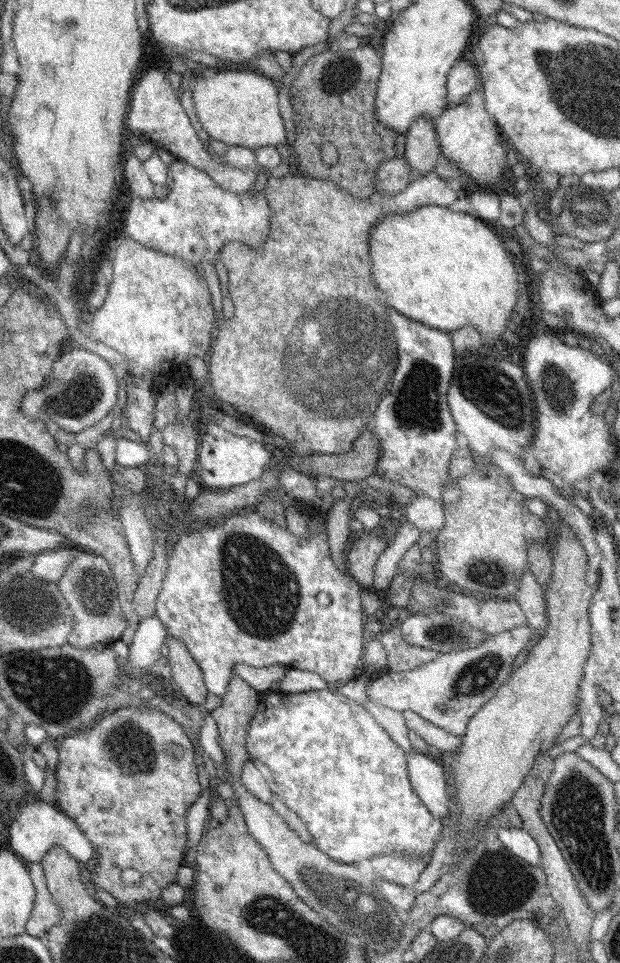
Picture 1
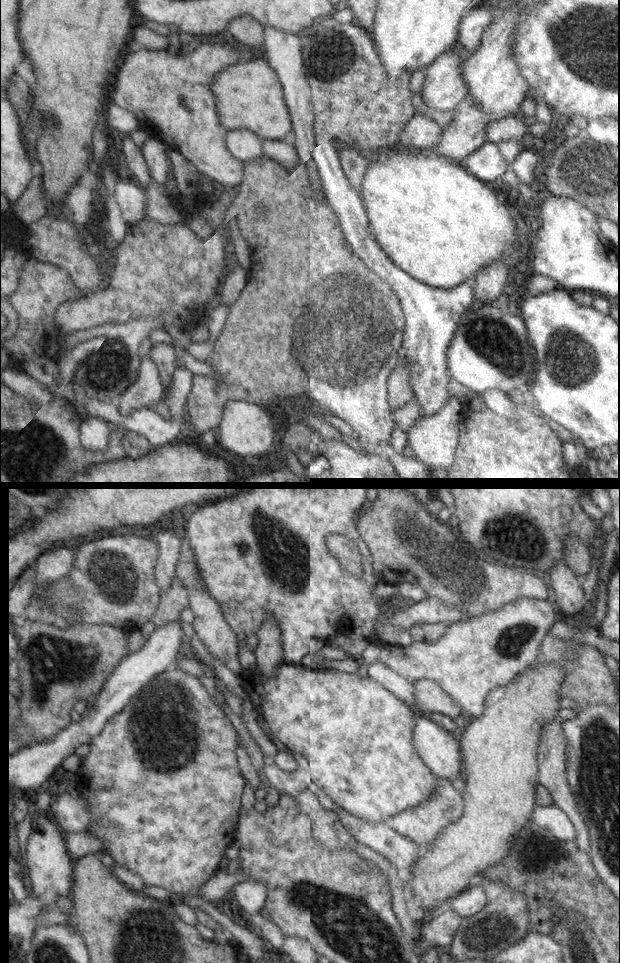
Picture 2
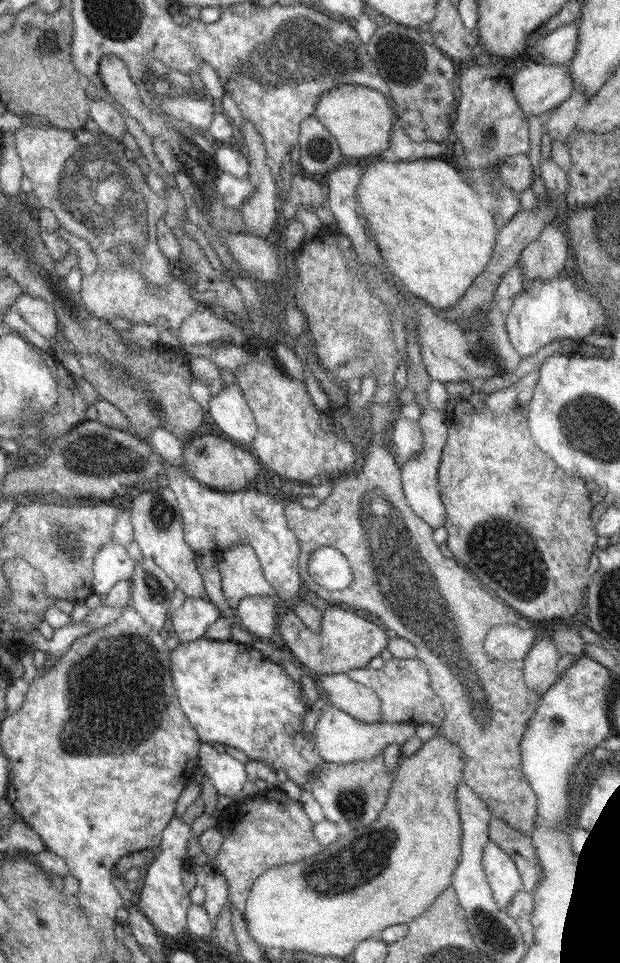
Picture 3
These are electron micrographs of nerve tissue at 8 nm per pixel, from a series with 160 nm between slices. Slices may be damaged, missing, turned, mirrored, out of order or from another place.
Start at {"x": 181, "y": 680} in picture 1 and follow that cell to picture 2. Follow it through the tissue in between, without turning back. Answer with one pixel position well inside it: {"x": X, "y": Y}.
{"x": 210, "y": 625}

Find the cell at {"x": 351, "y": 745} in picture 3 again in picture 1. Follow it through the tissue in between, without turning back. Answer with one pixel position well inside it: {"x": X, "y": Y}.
{"x": 428, "y": 779}

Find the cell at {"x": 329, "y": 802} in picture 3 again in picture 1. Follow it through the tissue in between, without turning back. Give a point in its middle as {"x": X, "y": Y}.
{"x": 403, "y": 870}

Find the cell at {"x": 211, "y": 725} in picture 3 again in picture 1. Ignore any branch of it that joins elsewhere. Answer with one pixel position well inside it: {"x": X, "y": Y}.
{"x": 340, "y": 771}

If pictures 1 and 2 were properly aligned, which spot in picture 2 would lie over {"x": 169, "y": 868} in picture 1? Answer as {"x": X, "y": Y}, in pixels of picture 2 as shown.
{"x": 207, "y": 847}

